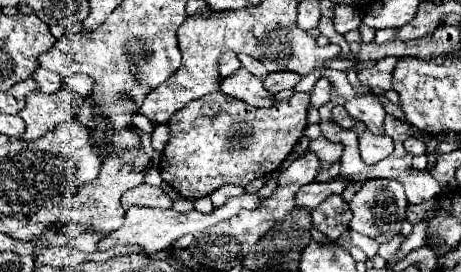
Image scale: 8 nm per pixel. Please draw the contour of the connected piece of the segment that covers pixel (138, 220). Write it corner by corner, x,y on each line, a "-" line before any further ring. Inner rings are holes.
243,194
243,196
237,196
237,198
229,198
223,206
215,208
211,214
201,214
201,212
197,212
195,208
193,208
191,212
181,214
181,212
177,212
177,210
173,210
173,208
163,210
163,208
131,206
131,208
127,210
127,214
125,214
125,224
123,224
119,230
115,230
115,232
103,236
101,242
97,244
97,250
107,250
107,248
111,248
111,246
129,246
129,244
139,244
139,246
143,246
147,252
167,250
167,248
171,248
179,238
183,238
185,234
205,232
209,226
213,226
213,224
217,224
217,222
221,222
221,220
229,220
231,216
239,214
243,208
245,208
245,210
255,210
255,208
259,208
261,200
263,200
263,198
261,198
259,194

